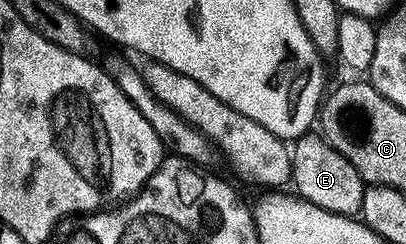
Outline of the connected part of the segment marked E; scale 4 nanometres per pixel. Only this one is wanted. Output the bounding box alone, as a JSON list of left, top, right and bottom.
[291,132,365,217]

